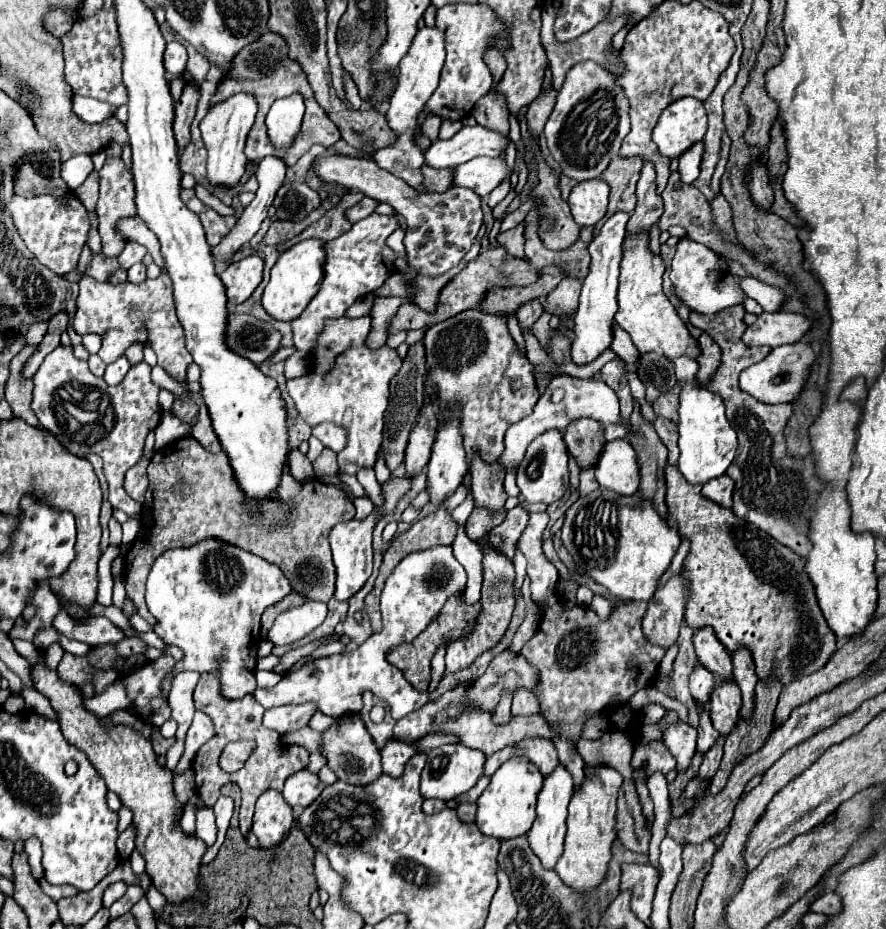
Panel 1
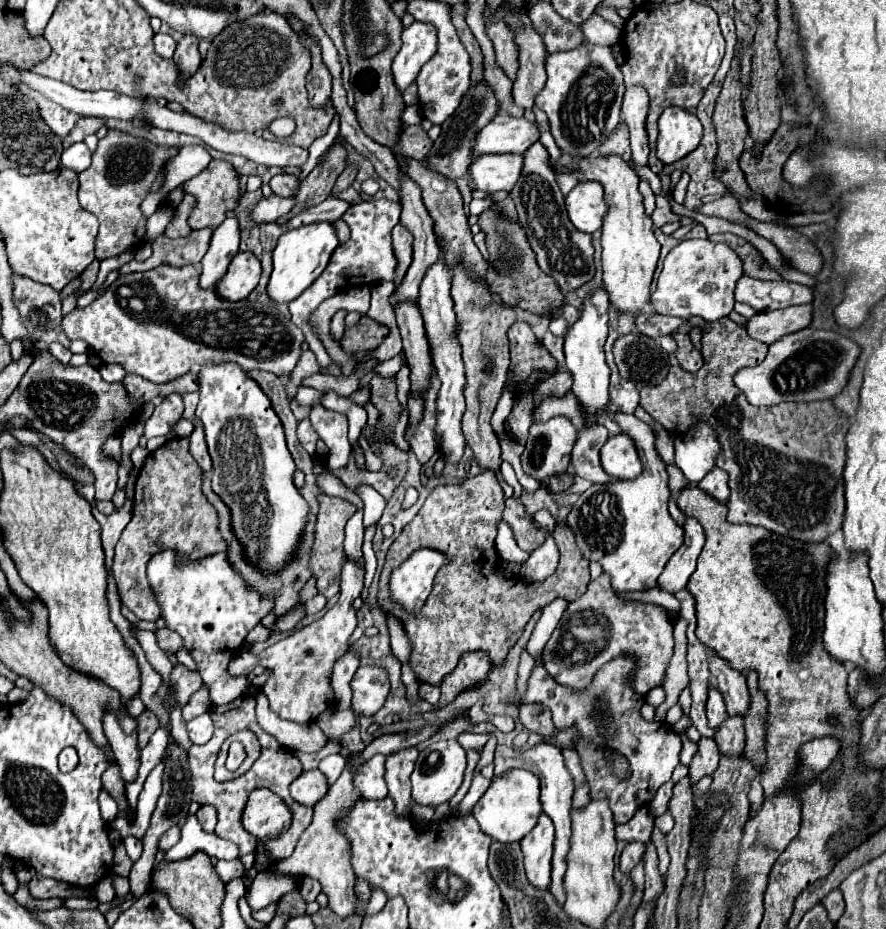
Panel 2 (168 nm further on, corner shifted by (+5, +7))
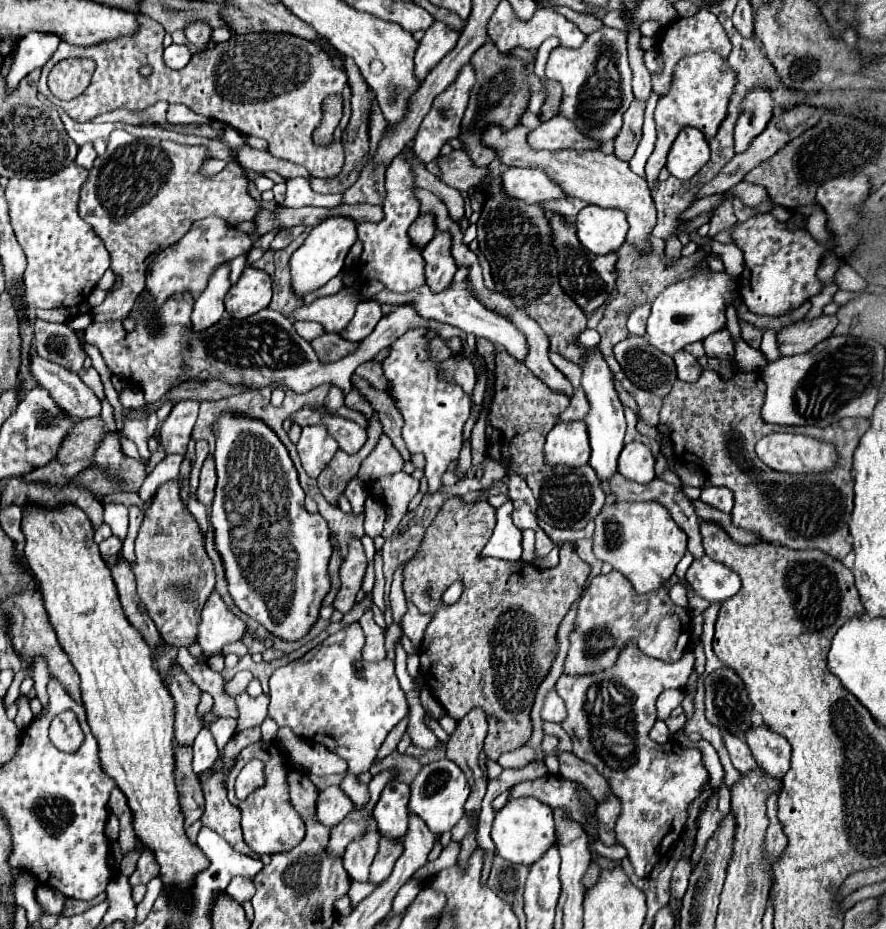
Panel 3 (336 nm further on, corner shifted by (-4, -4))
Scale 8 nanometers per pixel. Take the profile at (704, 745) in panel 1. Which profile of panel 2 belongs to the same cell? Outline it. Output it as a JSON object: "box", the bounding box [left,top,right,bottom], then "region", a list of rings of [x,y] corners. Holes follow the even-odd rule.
{"box":[689,738,719,788],"region":[[[701,738],[701,742],[697,744],[699,750],[689,766],[689,780],[691,780],[691,788],[703,778],[703,776],[713,776],[715,768],[719,766],[719,750],[715,740],[709,738]]]}

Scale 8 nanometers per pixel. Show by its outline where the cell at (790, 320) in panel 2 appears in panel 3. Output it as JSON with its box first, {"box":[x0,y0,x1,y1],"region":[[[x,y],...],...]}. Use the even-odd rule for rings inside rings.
{"box":[778,315,838,355],"region":[[[822,315],[822,317],[810,319],[810,321],[802,319],[802,321],[786,325],[778,333],[780,355],[796,355],[796,353],[810,351],[816,343],[820,343],[832,335],[836,323],[838,323],[838,319],[834,315],[830,315],[830,317]]]}

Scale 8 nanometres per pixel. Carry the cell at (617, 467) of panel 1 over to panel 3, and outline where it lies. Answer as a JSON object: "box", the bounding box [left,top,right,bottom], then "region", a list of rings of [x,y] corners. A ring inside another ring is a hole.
{"box":[618,443,654,483],"region":[[[628,443],[618,459],[618,471],[636,483],[654,479],[654,455],[644,443]]]}

